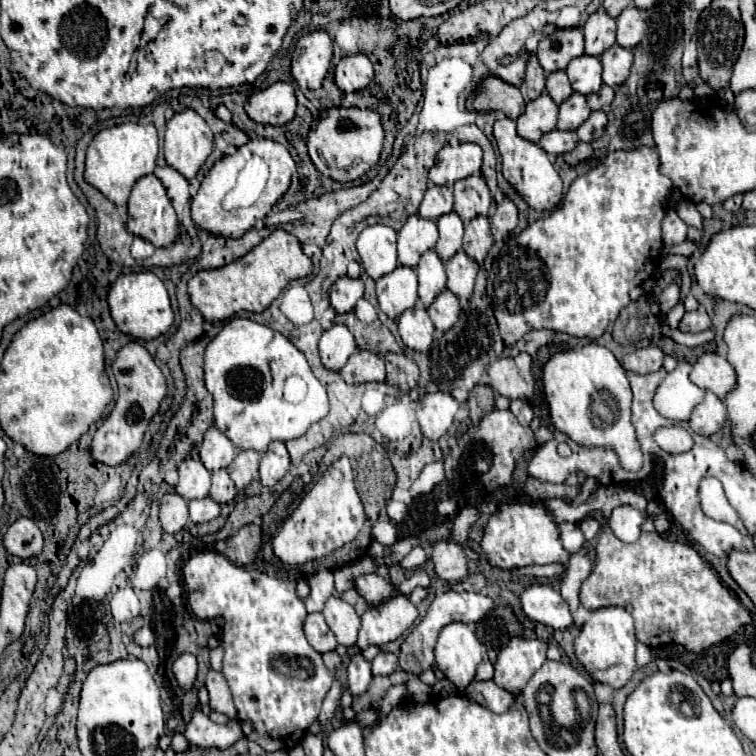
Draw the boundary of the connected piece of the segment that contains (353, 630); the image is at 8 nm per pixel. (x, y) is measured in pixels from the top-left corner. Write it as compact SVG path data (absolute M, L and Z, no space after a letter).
M334 595L326 601L322 613L326 617L326 623L332 627L338 643L344 647L354 647L360 631L360 617L356 615L354 607Z

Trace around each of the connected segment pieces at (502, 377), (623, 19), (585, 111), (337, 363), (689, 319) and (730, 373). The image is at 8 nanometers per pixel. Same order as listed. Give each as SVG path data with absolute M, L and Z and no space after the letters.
M518 353L516 357L500 357L488 367L490 385L504 397L530 399L534 395L532 357Z
M634 5L626 7L620 13L620 17L616 19L616 25L618 25L618 39L616 39L616 43L620 47L632 49L632 47L636 47L642 41L646 23L644 23L644 19L640 17L640 11Z
M572 93L562 105L560 105L560 117L558 117L558 129L576 131L590 115L590 107L586 105L586 97L580 93Z
M332 325L328 331L322 333L320 359L322 365L330 371L340 371L356 349L356 341L344 325Z
M698 309L698 311L686 311L678 329L684 331L684 333L700 333L700 331L706 331L710 329L710 317L706 311Z
M704 353L690 373L690 379L706 391L712 391L716 397L724 399L736 387L736 371L724 355Z

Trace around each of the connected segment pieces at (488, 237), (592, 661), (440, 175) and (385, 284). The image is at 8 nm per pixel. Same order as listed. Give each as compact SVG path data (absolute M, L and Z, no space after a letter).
M476 217L466 227L464 233L464 253L472 257L478 265L482 265L486 253L490 251L494 239L490 233L490 221L488 217Z
M602 607L592 611L590 619L582 625L580 633L574 639L574 653L582 667L592 675L594 681L610 685L612 689L620 689L632 677L636 669L636 635L632 615L624 607Z
M450 143L438 153L436 165L430 169L428 179L434 185L452 187L458 179L480 173L480 165L482 149L476 143Z
M398 265L392 273L380 277L376 281L380 309L390 319L396 321L406 309L416 305L416 301L418 301L416 285L418 285L418 279L416 279L416 271L412 267Z

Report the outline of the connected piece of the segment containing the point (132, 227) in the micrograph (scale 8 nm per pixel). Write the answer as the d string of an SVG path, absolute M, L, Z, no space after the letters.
M146 175L136 181L130 201L128 201L128 231L150 241L154 247L166 247L170 245L178 235L178 219L176 211L166 195L164 185L156 175Z

